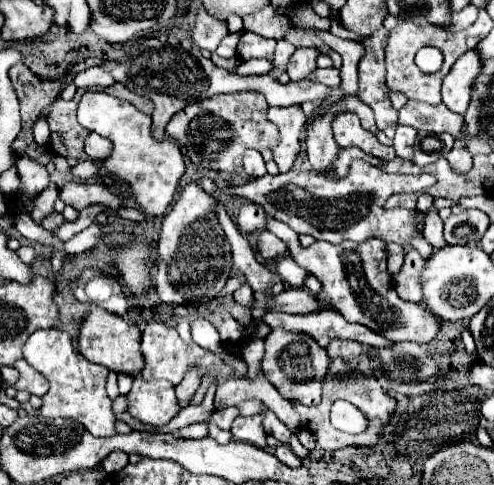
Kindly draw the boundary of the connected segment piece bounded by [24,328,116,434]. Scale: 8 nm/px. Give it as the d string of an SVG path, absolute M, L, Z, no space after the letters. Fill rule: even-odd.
M56 328L34 332L24 344L24 358L50 382L48 394L42 396L42 416L72 418L80 422L90 434L116 434L116 416L112 410L112 400L106 394L106 380L110 370L88 362L80 352L76 352L70 334Z

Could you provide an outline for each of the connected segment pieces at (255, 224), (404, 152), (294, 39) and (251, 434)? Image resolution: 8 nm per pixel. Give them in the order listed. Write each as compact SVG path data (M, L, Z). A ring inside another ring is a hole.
M248 202L240 208L240 214L238 214L236 222L238 222L238 228L240 228L242 234L252 234L252 232L266 230L268 216L266 216L266 212L260 204Z
M398 126L396 136L394 136L394 150L398 158L412 160L414 154L414 140L416 140L416 130L410 126Z
M290 27L285 35L285 39L288 42L294 44L296 48L299 47L313 47L320 51L322 54L328 54L334 62L334 66L340 66L340 56L336 52L332 52L332 48L328 48L316 32L312 30L304 30L296 27Z
M248 416L248 418L236 418L232 422L232 436L234 440L254 444L258 448L266 448L266 432L262 426L262 416Z

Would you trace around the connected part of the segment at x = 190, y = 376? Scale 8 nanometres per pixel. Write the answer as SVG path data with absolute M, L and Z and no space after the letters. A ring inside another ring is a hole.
M194 370L188 371L184 374L182 382L176 386L176 396L178 396L178 400L180 400L180 402L186 402L186 400L198 390L200 384L201 378L199 374Z

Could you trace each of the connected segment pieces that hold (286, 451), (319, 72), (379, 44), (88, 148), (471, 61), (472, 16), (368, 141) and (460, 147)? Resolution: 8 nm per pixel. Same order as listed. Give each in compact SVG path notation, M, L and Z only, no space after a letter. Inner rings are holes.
M276 446L274 454L276 454L278 460L282 460L290 468L298 468L300 466L300 458L290 450L290 446Z
M316 68L314 72L310 72L310 76L308 76L308 80L316 80L316 82L322 82L322 84L326 84L326 86L330 86L330 88L338 88L340 86L340 76L338 76L338 70L336 68Z
M384 26L378 28L378 32L374 32L372 36L368 36L362 42L366 48L366 56L360 60L358 66L358 76L360 76L358 98L374 110L376 126L380 130L398 124L398 112L390 102L390 90L386 86L386 66L384 66L386 40L388 40L388 30Z
M90 132L85 140L84 151L93 161L100 161L108 158L112 149L112 142L96 132Z
M472 50L462 54L452 70L442 80L442 102L452 112L466 112L468 100L470 100L470 84L474 82L474 76L478 74L478 56L474 56Z
M470 4L470 6L466 6L464 10L460 10L460 12L456 12L454 16L452 16L452 26L446 26L446 30L458 30L458 22L460 24L466 24L466 26L470 26L474 20L478 18L478 8L474 6L474 4Z
M340 112L336 114L336 118L332 120L332 132L334 132L334 140L340 148L362 148L366 154L372 154L380 160L384 160L384 144L378 142L378 138L364 130L360 126L360 120L356 114L352 112Z
M456 140L450 154L446 154L446 160L456 172L468 172L470 170L470 152L466 150L466 144L462 140Z

